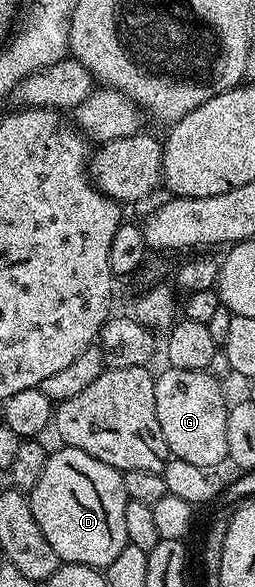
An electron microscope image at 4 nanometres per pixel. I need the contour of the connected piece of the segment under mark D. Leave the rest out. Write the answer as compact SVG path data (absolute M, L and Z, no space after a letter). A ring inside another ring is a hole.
M59 446L52 451L45 462L45 470L37 486L29 493L33 518L37 518L37 526L41 526L41 534L45 534L45 542L53 546L60 561L65 564L84 564L90 568L105 570L127 542L125 534L125 506L127 491L123 485L123 472L109 466L93 454L85 454L85 450Z

